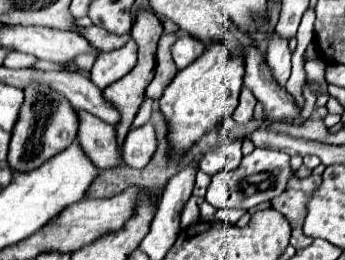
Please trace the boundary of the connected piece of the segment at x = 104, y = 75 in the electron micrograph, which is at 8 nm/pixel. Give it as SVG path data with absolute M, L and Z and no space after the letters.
M129 39L121 49L101 53L97 57L91 69L91 81L99 89L105 89L113 81L119 81L121 77L125 77L135 67L135 61L137 61L137 45L133 39Z

